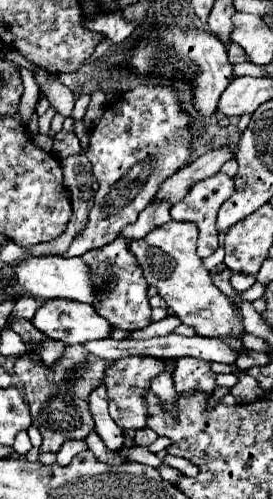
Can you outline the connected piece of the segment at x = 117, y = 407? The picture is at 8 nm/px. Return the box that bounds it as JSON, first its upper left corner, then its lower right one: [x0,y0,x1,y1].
[103,356,173,430]

